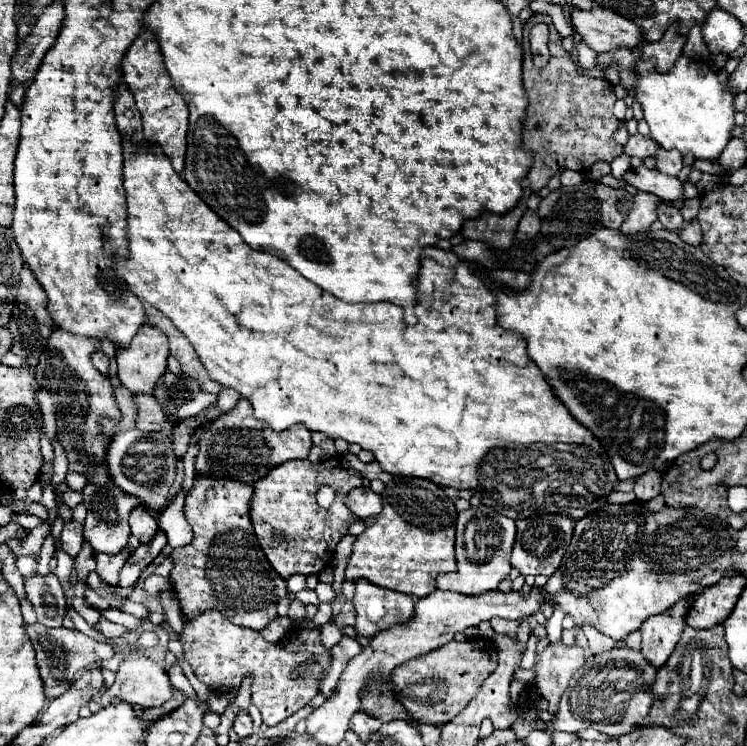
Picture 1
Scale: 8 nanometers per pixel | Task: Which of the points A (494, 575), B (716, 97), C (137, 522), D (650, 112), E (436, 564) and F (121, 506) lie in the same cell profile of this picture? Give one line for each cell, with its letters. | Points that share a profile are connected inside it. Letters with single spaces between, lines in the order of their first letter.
A
B D
C
E
F

